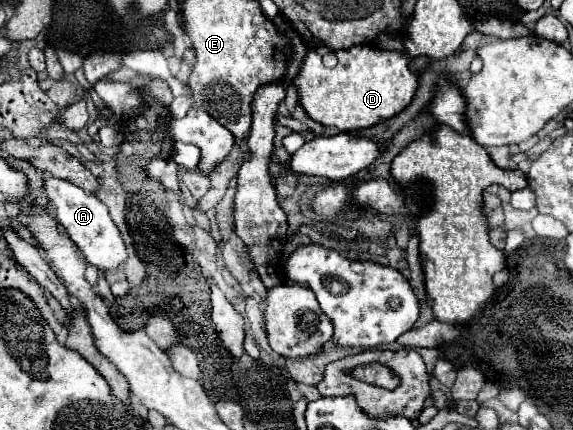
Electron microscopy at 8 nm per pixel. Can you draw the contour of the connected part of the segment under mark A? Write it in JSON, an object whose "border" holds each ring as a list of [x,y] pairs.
{"border":[[[48,177],[44,181],[44,191],[46,191],[48,201],[52,203],[52,207],[56,211],[56,217],[58,217],[60,225],[66,229],[66,235],[72,239],[72,243],[78,247],[78,251],[82,253],[82,257],[90,265],[108,273],[108,271],[118,269],[126,261],[128,251],[126,251],[124,239],[120,237],[118,227],[110,219],[106,205],[102,201],[98,201],[96,195],[86,193],[84,189],[76,187],[70,181],[54,179],[54,177]]]}

